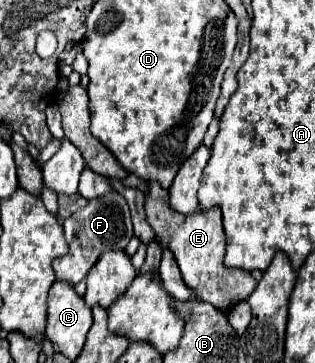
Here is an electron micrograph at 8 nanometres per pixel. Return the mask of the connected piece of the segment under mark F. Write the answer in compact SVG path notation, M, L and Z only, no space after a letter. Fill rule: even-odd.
M110 191L100 199L88 201L84 209L70 215L64 221L64 231L66 231L66 241L70 245L70 253L56 259L52 267L58 279L64 279L76 285L88 275L88 269L96 265L96 259L100 259L104 251L122 251L132 239L132 221L130 221L128 203L120 193Z

